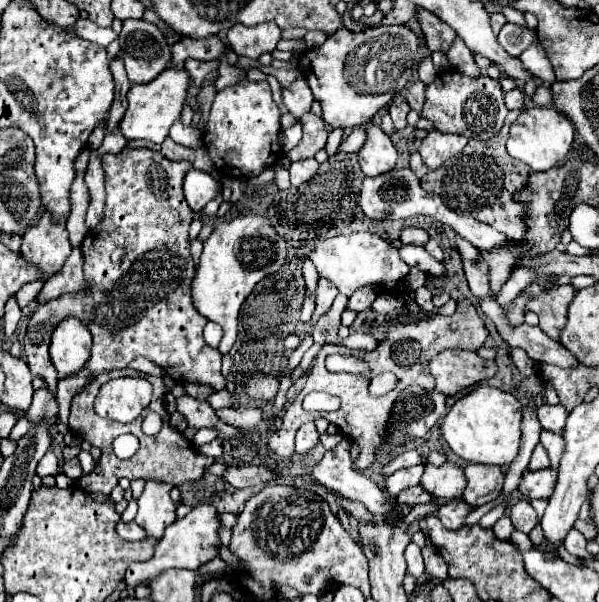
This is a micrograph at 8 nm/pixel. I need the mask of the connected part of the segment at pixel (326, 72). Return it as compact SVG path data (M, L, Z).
M372 26L364 32L350 32L340 28L330 36L320 48L308 50L300 60L300 70L308 72L308 84L314 92L314 98L322 104L322 118L332 128L342 128L350 132L354 128L366 126L374 116L386 108L396 94L402 94L406 84L414 74L414 64L418 64L418 34L408 26Z

